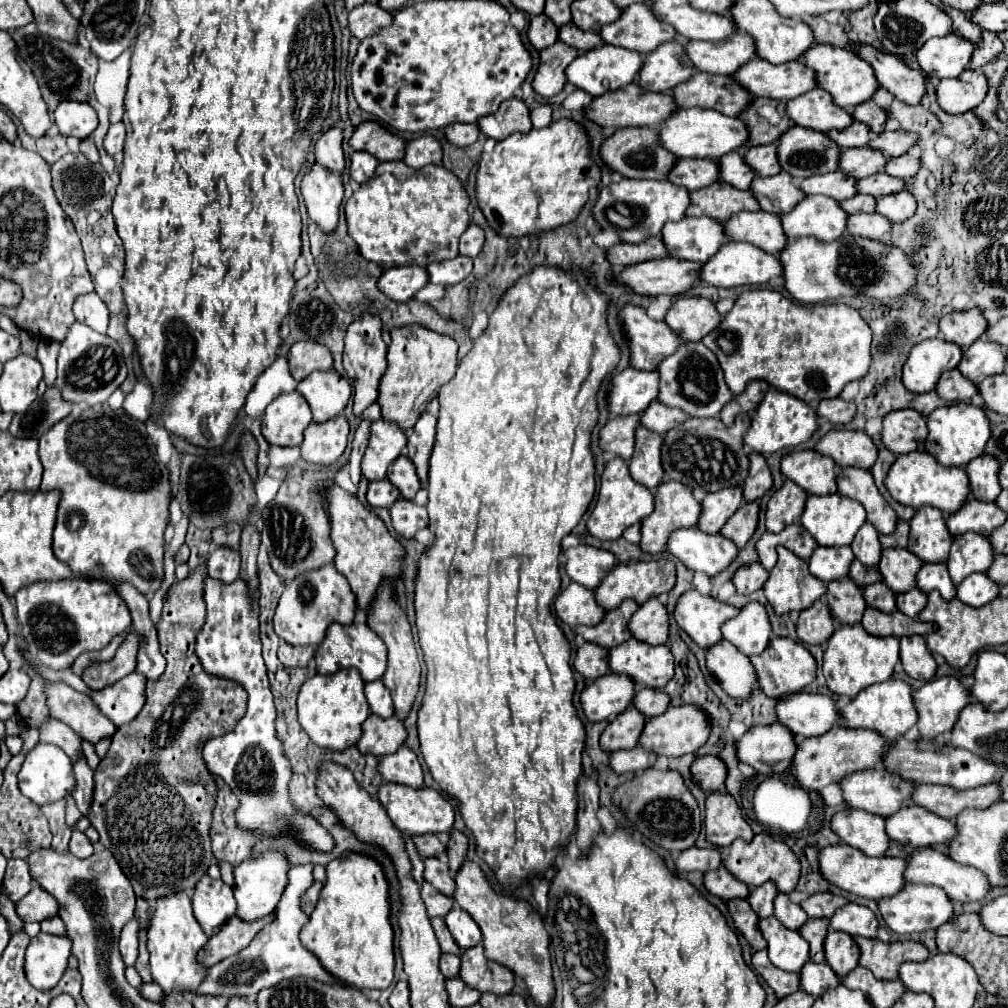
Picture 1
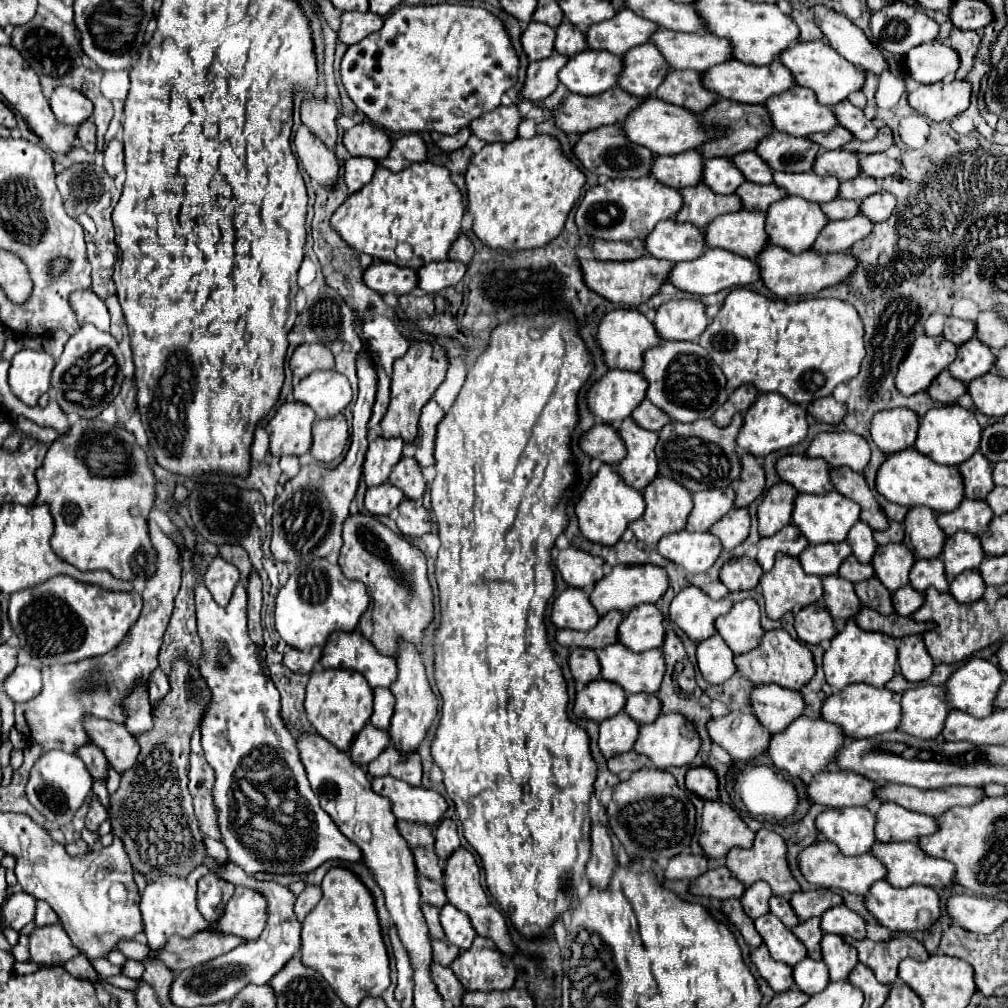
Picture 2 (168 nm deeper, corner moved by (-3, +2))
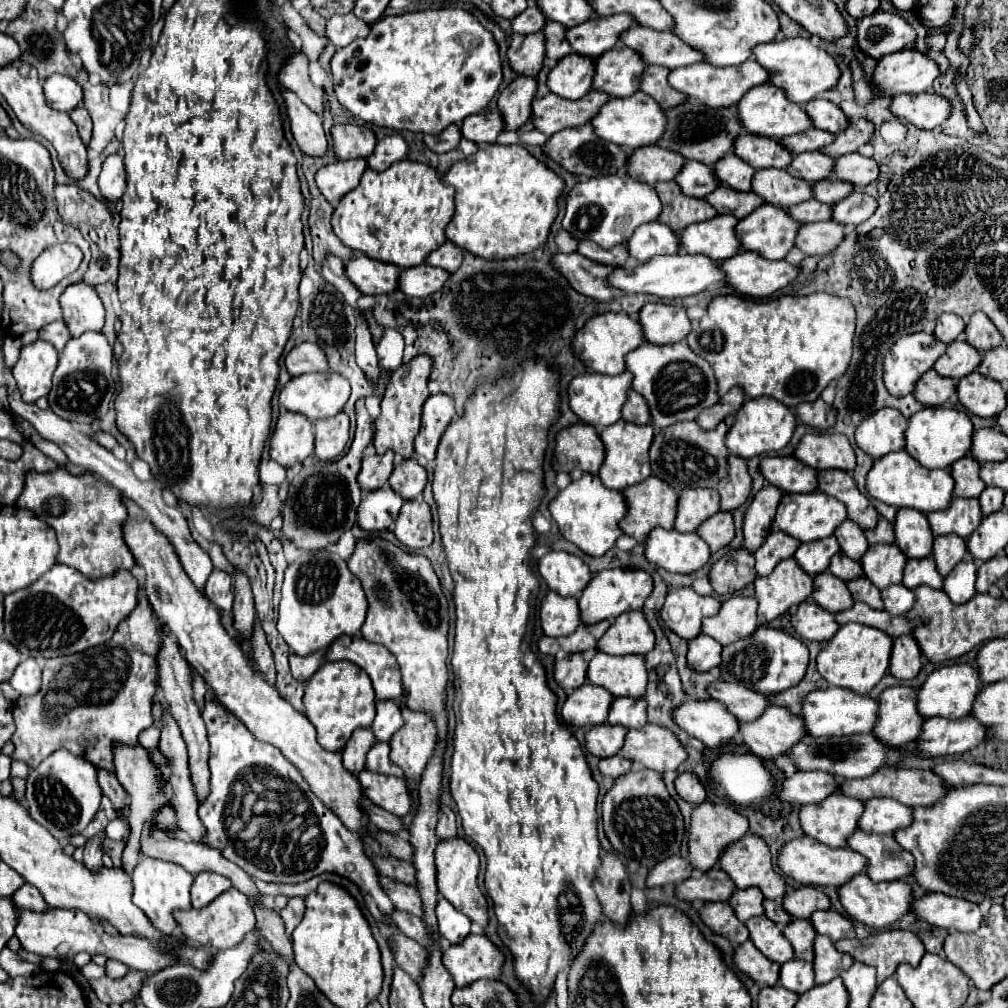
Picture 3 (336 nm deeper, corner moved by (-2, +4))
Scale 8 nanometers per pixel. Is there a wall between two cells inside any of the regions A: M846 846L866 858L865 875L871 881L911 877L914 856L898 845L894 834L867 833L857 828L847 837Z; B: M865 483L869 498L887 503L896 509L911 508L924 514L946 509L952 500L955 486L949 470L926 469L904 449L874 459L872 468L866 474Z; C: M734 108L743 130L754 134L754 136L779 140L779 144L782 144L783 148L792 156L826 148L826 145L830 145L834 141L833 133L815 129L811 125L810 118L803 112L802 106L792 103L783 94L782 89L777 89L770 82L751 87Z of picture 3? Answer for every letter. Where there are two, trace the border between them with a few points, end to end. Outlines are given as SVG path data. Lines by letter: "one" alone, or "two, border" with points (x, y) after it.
A: one
B: one
C: two, border (812, 126), (801, 132), (795, 132), (778, 139)

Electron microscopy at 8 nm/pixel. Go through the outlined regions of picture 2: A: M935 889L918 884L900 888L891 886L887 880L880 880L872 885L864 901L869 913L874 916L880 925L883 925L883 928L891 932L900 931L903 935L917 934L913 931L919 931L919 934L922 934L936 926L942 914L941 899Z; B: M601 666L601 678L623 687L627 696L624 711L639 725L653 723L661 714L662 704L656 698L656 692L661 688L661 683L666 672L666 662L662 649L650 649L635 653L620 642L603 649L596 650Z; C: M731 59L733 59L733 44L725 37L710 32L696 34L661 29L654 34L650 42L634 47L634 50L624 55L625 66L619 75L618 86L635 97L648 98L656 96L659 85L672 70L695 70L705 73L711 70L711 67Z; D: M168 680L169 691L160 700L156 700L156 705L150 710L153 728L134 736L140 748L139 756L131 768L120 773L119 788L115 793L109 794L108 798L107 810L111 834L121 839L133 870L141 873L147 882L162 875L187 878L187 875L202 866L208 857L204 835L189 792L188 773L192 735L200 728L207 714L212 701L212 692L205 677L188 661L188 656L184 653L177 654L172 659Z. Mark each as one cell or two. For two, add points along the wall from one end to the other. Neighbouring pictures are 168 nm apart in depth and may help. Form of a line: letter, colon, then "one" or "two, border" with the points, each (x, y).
A: one
B: two, border (628, 694), (641, 691), (653, 692), (655, 694)
C: two, border (650, 42), (661, 51), (672, 69)
D: one

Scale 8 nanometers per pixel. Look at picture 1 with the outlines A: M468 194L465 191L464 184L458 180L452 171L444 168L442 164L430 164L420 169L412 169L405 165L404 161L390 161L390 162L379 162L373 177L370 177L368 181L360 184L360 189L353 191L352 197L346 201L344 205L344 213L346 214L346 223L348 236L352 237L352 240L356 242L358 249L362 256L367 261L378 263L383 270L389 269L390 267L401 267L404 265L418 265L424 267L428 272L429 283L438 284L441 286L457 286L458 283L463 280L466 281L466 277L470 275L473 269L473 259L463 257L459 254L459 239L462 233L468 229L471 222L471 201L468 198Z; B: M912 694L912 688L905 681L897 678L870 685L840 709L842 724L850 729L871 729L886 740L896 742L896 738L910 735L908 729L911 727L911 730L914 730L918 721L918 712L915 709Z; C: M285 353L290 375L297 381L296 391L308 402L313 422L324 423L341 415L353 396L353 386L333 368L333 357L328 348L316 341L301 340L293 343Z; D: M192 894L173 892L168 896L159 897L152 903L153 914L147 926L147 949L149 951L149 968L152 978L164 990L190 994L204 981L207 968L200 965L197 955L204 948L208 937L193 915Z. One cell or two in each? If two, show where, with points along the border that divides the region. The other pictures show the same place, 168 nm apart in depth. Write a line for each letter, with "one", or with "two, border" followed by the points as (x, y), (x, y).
A: two, border (459, 254), (452, 258), (432, 261), (425, 268)
B: one
C: two, border (333, 368), (327, 370), (316, 369), (297, 382)
D: one

